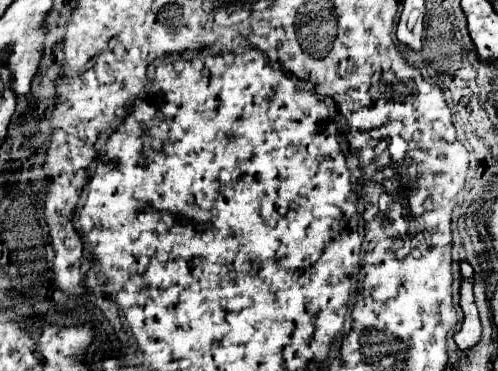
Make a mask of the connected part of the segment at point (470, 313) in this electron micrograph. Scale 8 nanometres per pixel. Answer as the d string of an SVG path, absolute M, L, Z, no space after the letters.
M462 280L460 284L460 306L464 310L464 322L462 328L454 334L454 340L460 346L460 350L470 350L480 342L482 336L482 324L472 294L472 280Z

